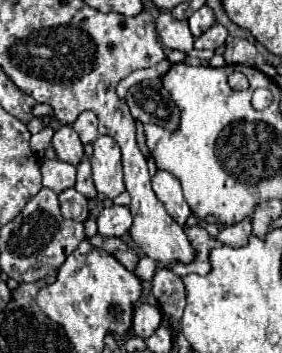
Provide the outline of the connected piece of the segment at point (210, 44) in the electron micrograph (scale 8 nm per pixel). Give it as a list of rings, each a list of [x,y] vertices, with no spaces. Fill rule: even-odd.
[[[214,23],[206,33],[202,33],[196,41],[194,41],[194,49],[218,49],[220,45],[224,45],[226,41],[226,35],[228,31],[220,25],[220,23]]]

